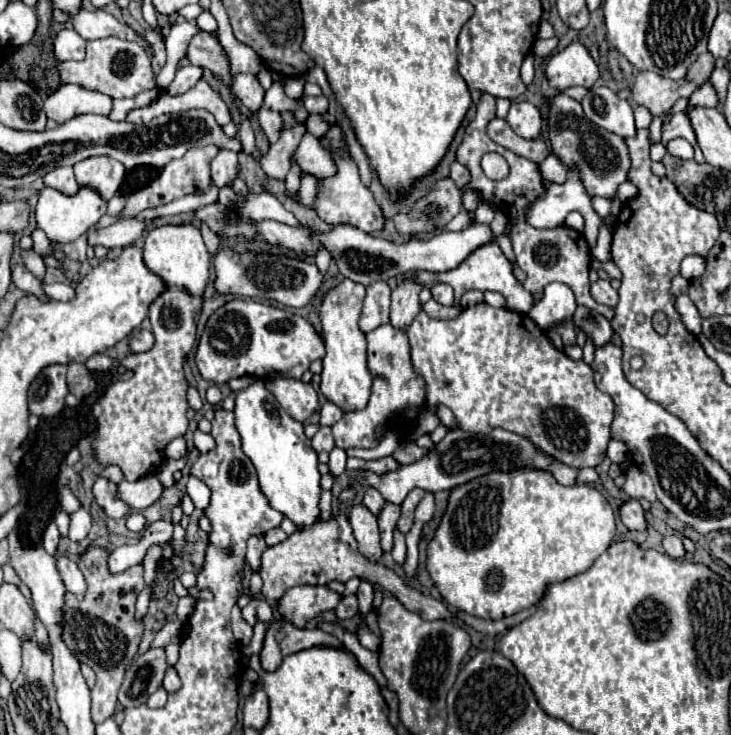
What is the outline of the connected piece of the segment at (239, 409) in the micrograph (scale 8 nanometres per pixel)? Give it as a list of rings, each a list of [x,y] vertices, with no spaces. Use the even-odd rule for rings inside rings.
[[[255,381],[247,389],[235,395],[235,427],[241,435],[245,455],[257,469],[259,487],[269,505],[291,519],[301,531],[321,521],[319,497],[321,497],[321,473],[317,469],[317,453],[311,447],[311,439],[305,437],[305,425],[293,419],[277,403],[277,399],[265,389],[263,381]]]

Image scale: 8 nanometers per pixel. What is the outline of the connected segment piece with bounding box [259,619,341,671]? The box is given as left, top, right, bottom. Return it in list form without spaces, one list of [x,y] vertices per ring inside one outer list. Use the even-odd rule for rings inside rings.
[[[287,619],[271,621],[267,625],[263,649],[259,653],[261,667],[265,671],[273,671],[273,669],[277,669],[277,665],[281,663],[281,659],[285,655],[297,653],[301,649],[309,649],[313,645],[341,647],[341,643],[333,635],[329,635],[321,629],[299,629]]]

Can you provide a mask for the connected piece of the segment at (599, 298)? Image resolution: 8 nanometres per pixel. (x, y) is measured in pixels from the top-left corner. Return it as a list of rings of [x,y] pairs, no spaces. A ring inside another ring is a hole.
[[[599,279],[597,283],[591,285],[591,295],[597,303],[603,303],[611,309],[619,303],[619,293],[609,285],[609,281],[603,281],[603,279]]]

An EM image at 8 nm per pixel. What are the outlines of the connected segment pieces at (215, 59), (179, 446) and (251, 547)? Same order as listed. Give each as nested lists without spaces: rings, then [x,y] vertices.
[[[197,33],[191,39],[191,43],[187,47],[187,59],[193,65],[199,65],[203,69],[211,69],[223,81],[231,81],[227,55],[225,55],[223,47],[219,45],[219,41],[215,37],[211,37],[209,33]]]
[[[177,437],[173,439],[167,447],[165,447],[165,457],[173,457],[173,459],[179,459],[181,455],[185,455],[187,447],[185,447],[185,439],[183,437]]]
[[[253,535],[249,541],[247,541],[247,561],[251,565],[253,571],[259,571],[259,565],[261,565],[261,553],[267,549],[265,541],[261,535]]]

